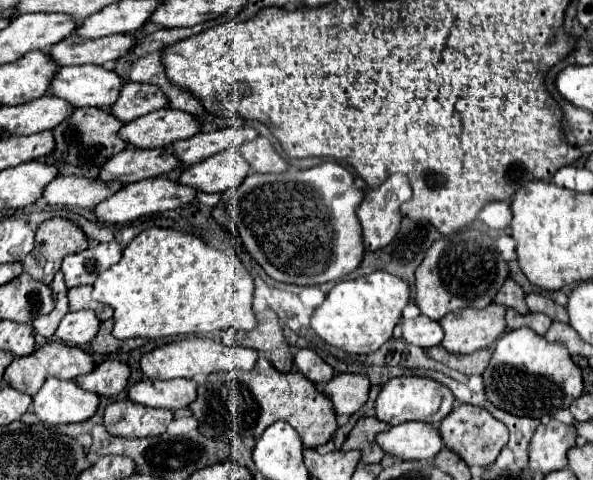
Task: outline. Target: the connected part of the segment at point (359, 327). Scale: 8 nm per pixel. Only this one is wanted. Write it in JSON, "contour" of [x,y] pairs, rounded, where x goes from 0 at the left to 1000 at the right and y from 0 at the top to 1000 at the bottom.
{"contour":[[[631,565],[604,581],[570,585],[550,615],[550,627],[526,656],[526,690],[594,740],[621,740],[641,727],[658,702],[678,660],[678,644],[691,627],[691,594],[654,565]]]}

